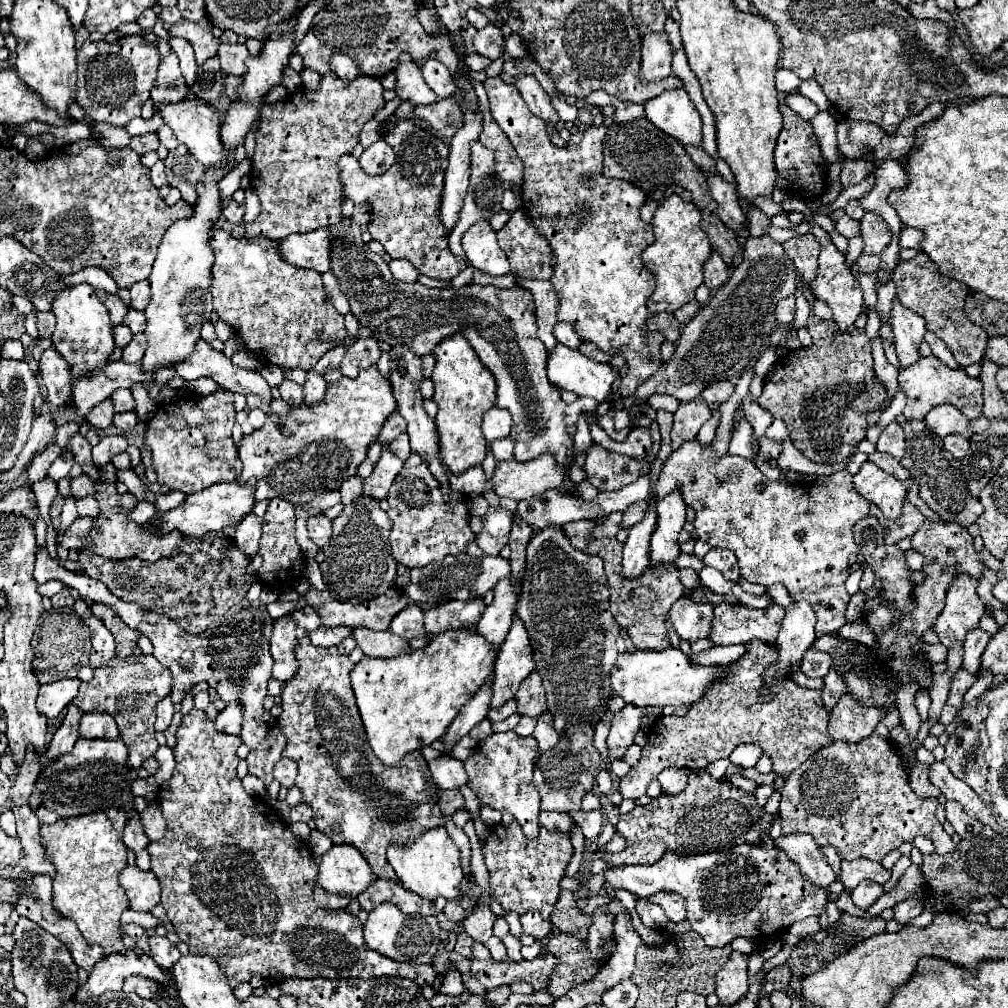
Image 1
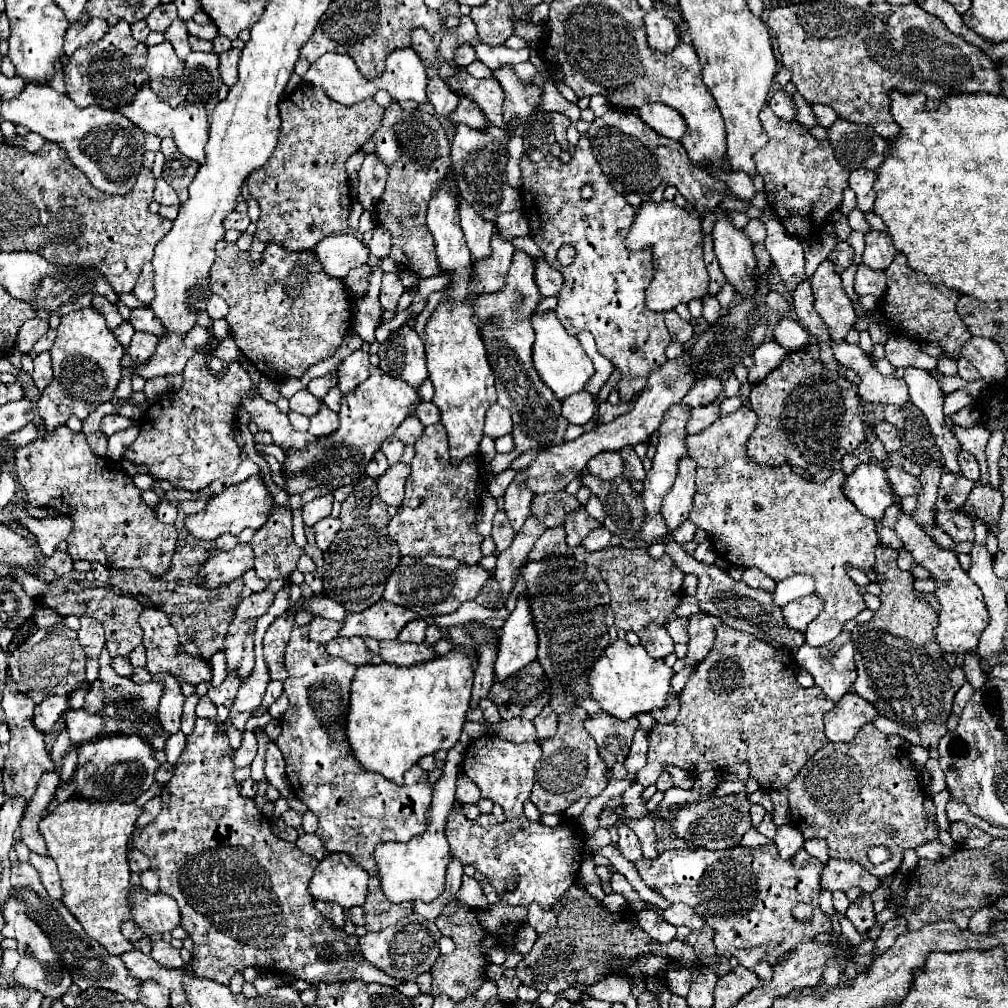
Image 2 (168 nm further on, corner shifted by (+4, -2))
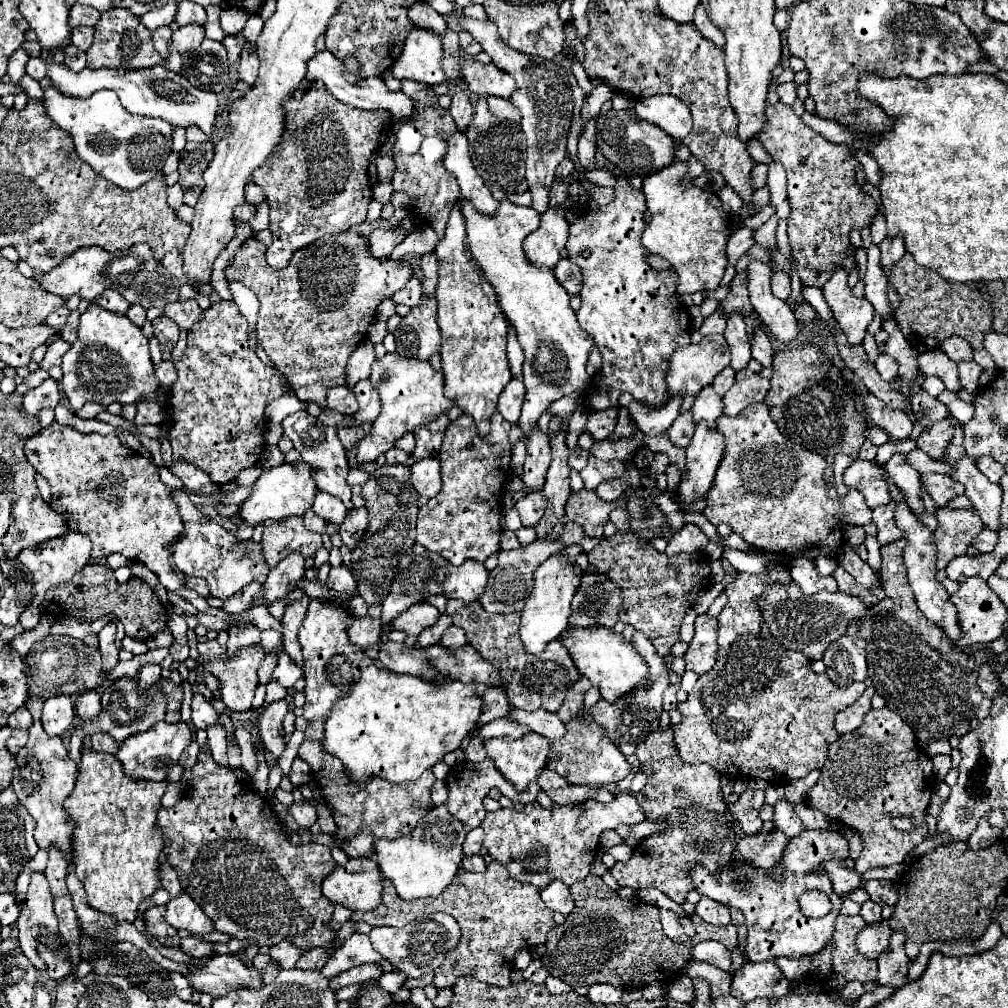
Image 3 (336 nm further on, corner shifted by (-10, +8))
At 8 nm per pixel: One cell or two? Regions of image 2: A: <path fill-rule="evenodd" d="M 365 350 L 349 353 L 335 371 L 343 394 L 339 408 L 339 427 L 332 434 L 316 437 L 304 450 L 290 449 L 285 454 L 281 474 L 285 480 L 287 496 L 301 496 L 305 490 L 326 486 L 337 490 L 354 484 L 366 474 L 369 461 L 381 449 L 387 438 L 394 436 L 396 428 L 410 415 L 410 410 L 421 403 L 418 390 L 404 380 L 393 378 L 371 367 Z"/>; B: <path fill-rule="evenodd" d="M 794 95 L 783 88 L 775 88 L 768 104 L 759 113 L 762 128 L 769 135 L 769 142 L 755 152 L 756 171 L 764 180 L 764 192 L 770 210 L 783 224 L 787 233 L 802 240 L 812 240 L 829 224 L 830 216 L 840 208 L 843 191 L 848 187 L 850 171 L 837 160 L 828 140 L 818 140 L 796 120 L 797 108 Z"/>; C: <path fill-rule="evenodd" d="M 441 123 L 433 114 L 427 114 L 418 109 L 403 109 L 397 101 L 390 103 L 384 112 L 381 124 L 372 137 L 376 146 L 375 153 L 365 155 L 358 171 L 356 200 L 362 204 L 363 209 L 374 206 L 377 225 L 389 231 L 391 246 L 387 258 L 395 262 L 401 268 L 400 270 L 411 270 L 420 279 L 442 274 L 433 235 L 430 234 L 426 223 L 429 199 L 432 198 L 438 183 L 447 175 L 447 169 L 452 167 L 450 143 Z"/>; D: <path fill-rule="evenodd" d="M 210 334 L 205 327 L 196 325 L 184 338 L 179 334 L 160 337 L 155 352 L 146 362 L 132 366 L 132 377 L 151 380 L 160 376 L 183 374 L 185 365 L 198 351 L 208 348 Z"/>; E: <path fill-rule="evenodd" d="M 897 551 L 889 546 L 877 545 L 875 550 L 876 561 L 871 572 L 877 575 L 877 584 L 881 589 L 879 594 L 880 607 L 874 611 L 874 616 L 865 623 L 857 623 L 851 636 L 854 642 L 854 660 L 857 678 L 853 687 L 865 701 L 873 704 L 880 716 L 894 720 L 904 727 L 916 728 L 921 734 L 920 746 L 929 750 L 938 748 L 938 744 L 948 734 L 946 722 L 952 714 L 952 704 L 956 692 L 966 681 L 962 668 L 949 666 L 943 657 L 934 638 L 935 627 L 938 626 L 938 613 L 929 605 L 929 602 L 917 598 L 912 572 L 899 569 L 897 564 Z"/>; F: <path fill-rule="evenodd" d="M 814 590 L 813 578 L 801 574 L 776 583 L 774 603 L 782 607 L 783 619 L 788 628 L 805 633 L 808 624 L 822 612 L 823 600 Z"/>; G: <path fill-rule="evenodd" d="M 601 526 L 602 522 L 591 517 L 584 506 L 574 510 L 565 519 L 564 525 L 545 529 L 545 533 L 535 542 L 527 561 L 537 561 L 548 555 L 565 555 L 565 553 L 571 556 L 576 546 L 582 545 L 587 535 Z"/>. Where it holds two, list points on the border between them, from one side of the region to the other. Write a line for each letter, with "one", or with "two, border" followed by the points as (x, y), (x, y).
A: two, border (370, 366), (366, 378), (343, 395)
B: two, border (768, 104), (769, 108), (777, 116), (786, 120), (795, 119)
C: two, border (375, 153), (387, 169), (385, 185), (375, 205)
D: one
E: one
F: two, border (813, 593), (808, 593), (800, 598), (789, 601), (782, 607)
G: two, border (564, 525), (565, 539), (567, 552)

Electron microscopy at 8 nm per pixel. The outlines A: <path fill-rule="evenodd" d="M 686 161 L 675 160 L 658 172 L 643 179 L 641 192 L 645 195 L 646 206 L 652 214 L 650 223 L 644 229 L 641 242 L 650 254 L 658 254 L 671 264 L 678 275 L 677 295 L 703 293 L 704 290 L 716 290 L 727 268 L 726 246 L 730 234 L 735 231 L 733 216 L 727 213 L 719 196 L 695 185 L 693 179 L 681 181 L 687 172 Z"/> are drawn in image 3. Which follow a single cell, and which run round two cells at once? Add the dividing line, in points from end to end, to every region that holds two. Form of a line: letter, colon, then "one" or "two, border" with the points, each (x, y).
A: one

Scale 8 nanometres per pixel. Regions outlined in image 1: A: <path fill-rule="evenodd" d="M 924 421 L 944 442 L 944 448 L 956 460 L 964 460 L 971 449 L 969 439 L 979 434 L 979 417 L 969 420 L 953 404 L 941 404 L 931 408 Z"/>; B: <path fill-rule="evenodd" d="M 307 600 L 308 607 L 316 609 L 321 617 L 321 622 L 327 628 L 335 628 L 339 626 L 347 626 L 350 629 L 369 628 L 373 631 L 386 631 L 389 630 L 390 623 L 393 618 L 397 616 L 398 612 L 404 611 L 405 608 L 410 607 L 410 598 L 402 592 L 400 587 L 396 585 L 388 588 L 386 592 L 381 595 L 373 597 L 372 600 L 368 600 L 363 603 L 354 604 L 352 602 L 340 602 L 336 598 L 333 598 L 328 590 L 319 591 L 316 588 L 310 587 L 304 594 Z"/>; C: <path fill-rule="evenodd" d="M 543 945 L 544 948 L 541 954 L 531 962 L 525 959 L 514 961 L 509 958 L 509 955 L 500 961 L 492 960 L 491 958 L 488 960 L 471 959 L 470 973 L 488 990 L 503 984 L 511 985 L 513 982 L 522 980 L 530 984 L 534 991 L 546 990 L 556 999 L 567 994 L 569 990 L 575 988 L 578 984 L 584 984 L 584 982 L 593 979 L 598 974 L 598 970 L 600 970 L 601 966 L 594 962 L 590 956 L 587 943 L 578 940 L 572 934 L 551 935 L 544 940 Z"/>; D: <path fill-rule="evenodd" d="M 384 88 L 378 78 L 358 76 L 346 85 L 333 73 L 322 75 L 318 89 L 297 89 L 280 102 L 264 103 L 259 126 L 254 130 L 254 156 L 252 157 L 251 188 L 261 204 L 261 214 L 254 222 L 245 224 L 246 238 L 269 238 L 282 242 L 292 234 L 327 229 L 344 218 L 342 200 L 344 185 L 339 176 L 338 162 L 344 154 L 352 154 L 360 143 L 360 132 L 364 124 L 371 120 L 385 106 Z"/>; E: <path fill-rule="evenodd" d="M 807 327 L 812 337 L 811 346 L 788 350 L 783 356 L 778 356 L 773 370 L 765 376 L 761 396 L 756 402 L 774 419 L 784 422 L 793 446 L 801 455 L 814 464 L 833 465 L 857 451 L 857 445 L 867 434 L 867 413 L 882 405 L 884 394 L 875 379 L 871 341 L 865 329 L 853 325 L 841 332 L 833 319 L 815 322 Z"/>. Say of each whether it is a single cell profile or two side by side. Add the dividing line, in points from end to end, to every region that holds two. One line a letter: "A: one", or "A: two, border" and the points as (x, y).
A: two, border (941, 438), (949, 434), (958, 434), (968, 439)
B: one
C: two, border (543, 949), (552, 953), (559, 962), (545, 986), (546, 989)
D: one
E: one

